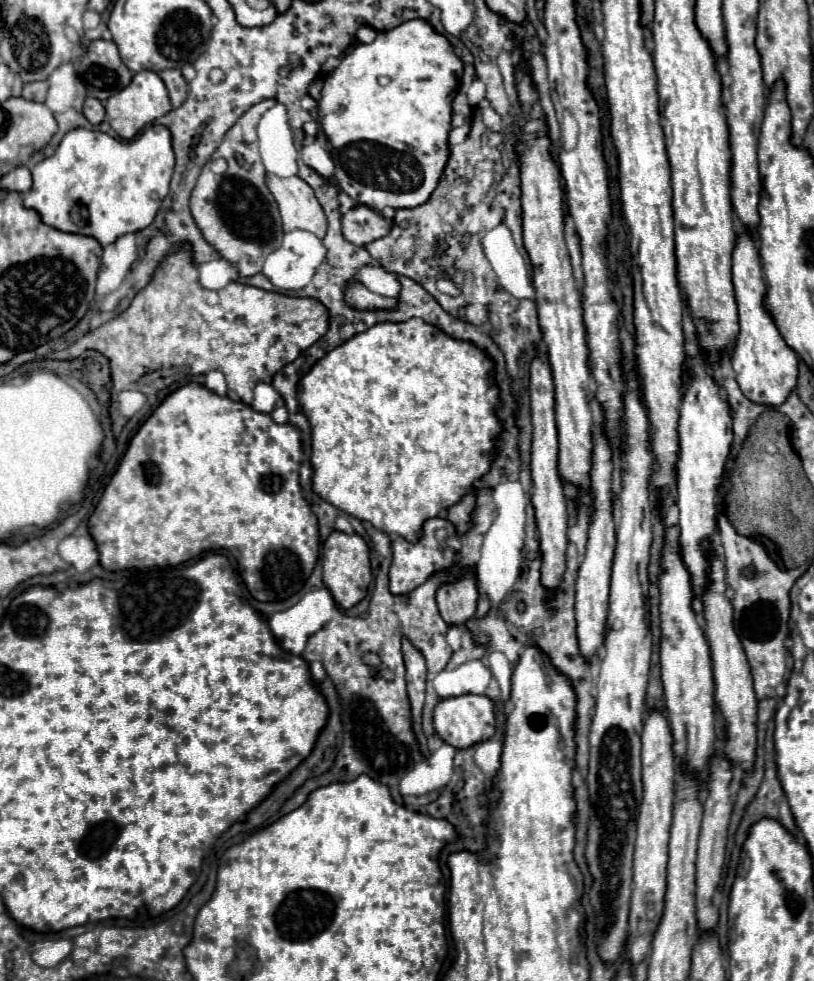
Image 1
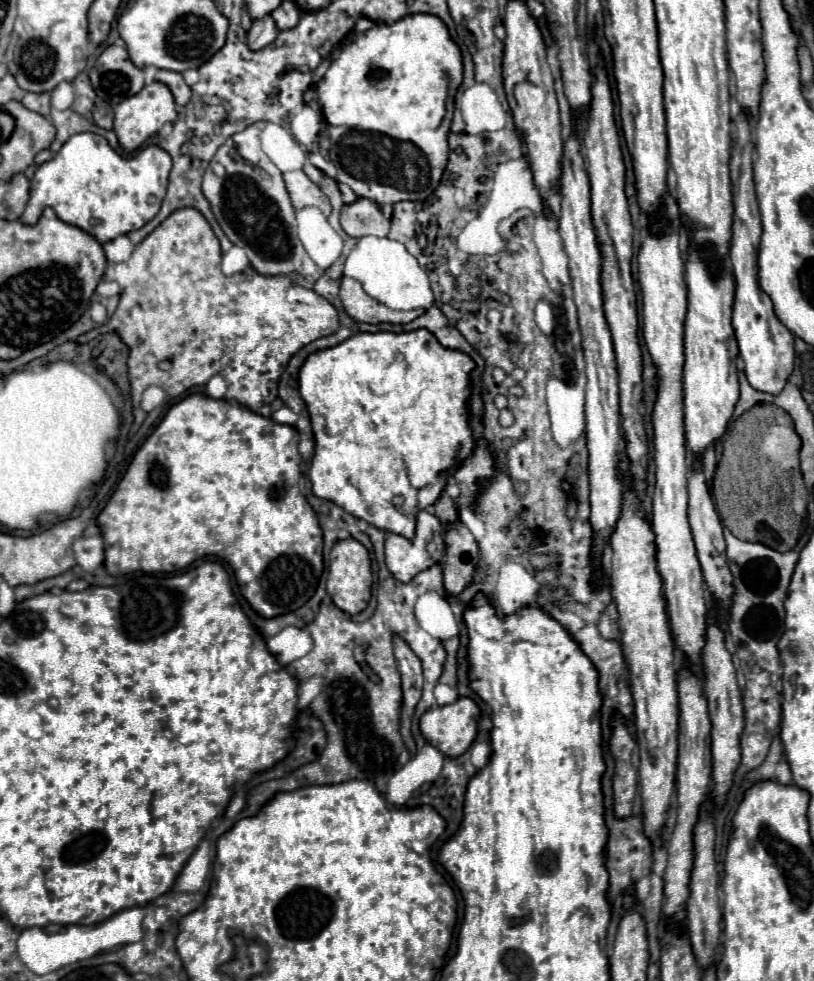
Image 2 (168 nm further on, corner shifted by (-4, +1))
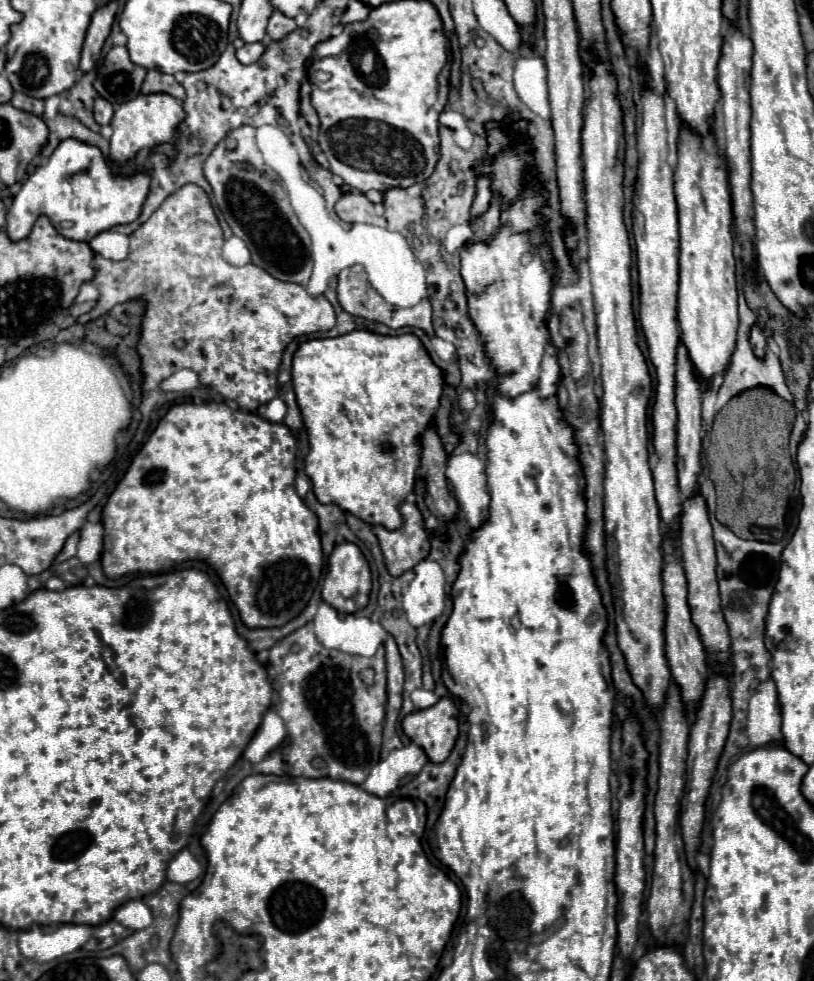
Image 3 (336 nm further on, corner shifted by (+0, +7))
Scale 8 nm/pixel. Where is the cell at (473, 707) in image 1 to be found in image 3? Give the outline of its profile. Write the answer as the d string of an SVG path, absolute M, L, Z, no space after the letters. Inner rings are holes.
M442 698L426 710L416 710L402 720L404 734L420 746L430 762L444 762L458 736L458 710Z

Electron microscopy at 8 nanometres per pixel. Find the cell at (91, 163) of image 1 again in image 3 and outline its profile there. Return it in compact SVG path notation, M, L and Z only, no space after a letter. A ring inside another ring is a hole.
M64 140L64 144L60 144L54 154L28 176L22 190L14 196L6 216L6 234L12 242L24 240L36 218L44 214L64 238L88 242L98 232L136 220L144 196L148 196L146 172L138 172L130 178L114 178L98 148L80 144L80 140Z

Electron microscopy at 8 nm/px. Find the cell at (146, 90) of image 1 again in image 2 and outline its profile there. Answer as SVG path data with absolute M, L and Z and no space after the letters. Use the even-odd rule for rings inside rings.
M154 80L154 82L146 84L138 94L122 100L114 108L114 132L118 134L122 148L132 152L132 150L140 148L152 134L156 134L166 122L174 122L176 116L178 116L178 112L176 112L172 92L168 90L168 86Z

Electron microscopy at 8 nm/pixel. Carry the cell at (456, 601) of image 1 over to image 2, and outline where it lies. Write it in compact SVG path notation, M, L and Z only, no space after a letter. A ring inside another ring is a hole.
M460 520L456 524L458 530L446 532L444 590L450 596L458 596L472 584L480 562L480 552L474 536Z

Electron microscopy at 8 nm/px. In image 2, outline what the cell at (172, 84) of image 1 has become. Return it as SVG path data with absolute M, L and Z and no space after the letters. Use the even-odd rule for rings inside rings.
M158 70L156 80L164 82L164 84L170 88L170 92L174 94L174 100L176 100L178 106L186 106L186 104L188 104L188 98L190 98L190 86L184 82L182 74L172 72L172 70Z

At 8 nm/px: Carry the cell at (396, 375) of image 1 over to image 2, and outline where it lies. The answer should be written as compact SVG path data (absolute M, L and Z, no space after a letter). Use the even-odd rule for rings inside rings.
M418 328L418 330L412 330L412 332L400 332L400 334L396 334L396 332L374 332L374 334L360 332L360 334L344 340L342 344L334 346L334 348L326 348L326 350L310 354L308 360L304 362L304 366L300 368L298 390L300 390L302 400L306 402L310 422L312 422L314 442L316 442L316 450L314 450L312 466L310 466L310 482L312 482L314 494L318 498L336 502L348 514L352 514L360 520L366 520L366 522L370 522L372 526L376 526L384 532L394 532L394 534L402 534L404 538L414 538L414 534L416 534L416 514L420 510L434 506L442 496L444 482L440 482L440 474L450 474L456 466L460 466L476 450L474 434L472 434L472 426L470 426L470 412L468 412L470 372L474 368L476 368L476 364L472 362L472 358L468 358L468 354L464 354L462 350L444 348L436 340L436 336L432 332L428 332L426 328Z

